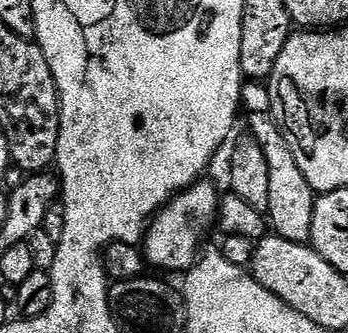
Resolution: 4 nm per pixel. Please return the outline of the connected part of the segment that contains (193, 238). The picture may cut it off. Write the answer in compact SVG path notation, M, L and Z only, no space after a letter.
M202 178L177 193L168 204L161 207L161 211L150 220L149 227L145 230L143 251L146 261L165 272L188 272L202 251L201 243L204 242L209 227L214 227L218 199L219 191L209 178Z

